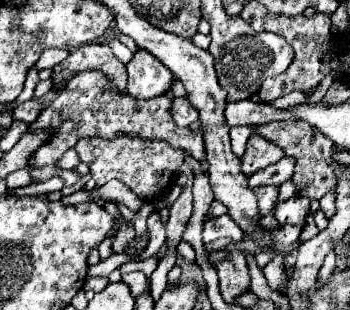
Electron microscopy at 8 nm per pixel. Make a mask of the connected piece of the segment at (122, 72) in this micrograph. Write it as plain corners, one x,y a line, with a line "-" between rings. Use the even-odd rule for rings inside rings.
84,44
76,48
64,62
54,68
52,80
58,86
68,82
76,72
84,68
100,68
108,72
108,76
112,76
112,80
116,80
116,84
126,90
126,66
112,54
110,46
106,44

